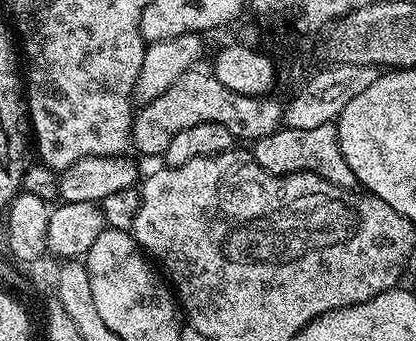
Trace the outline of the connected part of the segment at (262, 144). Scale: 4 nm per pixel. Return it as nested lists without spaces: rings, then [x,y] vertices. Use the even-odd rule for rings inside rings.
[[[335,123],[317,125],[317,129],[283,127],[272,135],[254,140],[253,147],[255,163],[271,175],[292,175],[298,171],[312,171],[314,175],[319,175],[339,187],[350,188],[355,183],[355,175],[349,169],[339,148],[339,128]]]

